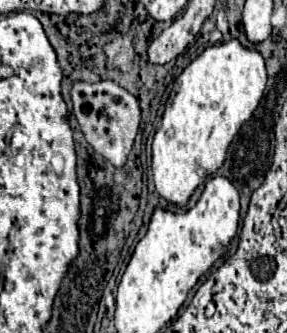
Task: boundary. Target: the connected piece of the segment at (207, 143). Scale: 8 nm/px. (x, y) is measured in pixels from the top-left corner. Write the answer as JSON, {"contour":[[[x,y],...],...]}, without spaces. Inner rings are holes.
{"contour":[[[230,40],[218,46],[206,48],[196,60],[190,62],[188,68],[174,80],[174,100],[170,98],[164,110],[162,128],[156,130],[152,140],[152,174],[156,192],[170,204],[186,206],[192,192],[208,180],[226,160],[226,152],[238,130],[246,120],[252,118],[254,110],[258,108],[258,102],[266,88],[266,68],[264,58],[256,50],[246,50],[238,40]],[[168,130],[174,130],[172,138],[166,136]]]}

